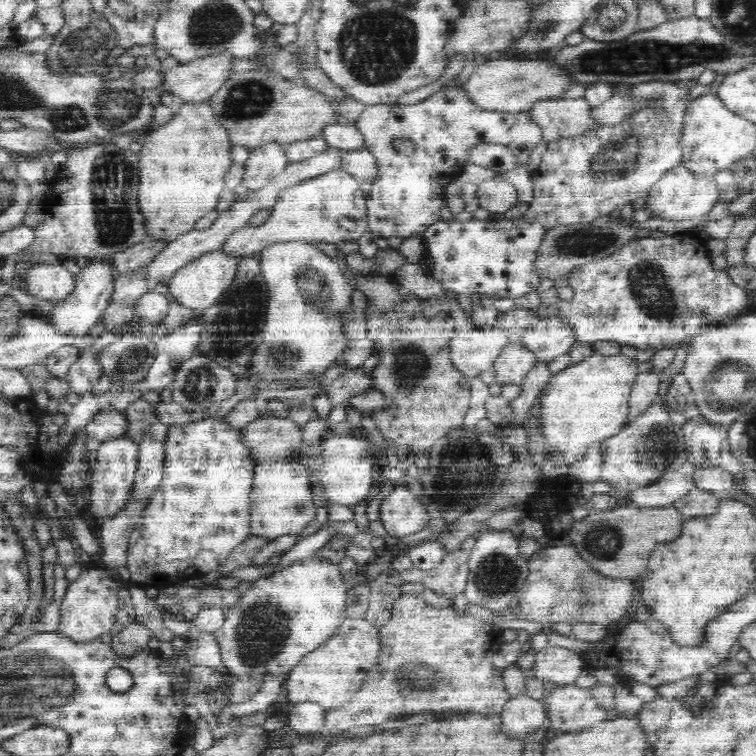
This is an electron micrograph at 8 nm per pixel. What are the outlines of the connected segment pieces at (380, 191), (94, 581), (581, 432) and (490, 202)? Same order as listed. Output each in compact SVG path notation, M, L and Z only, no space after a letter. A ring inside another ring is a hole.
M452 82L444 85L440 90L416 104L397 104L392 102L378 102L379 104L366 105L364 112L358 116L355 125L365 138L365 147L371 150L377 158L376 178L364 196L366 205L366 220L368 230L377 238L410 238L424 234L432 224L441 221L440 215L446 193L444 189L450 182L460 179L464 167L470 163L471 152L474 147L484 143L505 144L516 155L517 164L527 164L532 150L538 142L542 142L543 130L531 111L504 112L484 109L474 102L465 91L465 83ZM396 138L412 140L414 152L398 152L392 146Z
M88 569L68 585L60 604L60 620L56 632L68 637L75 643L96 640L101 634L110 633L118 610L118 584L103 570Z
M590 353L581 362L572 363L553 376L539 396L541 424L550 456L558 456L562 462L572 462L594 442L599 443L618 434L628 424L630 397L638 378L638 365L635 356Z
M501 174L478 185L476 201L492 214L505 213L512 206L520 205L517 188Z

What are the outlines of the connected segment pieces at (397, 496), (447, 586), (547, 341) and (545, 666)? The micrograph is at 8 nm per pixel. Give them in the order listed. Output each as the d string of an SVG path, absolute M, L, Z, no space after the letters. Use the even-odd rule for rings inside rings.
M396 486L381 504L379 519L388 535L401 538L420 532L429 524L430 514L420 497L409 487Z
M462 549L447 553L434 566L424 571L423 585L445 599L452 600L465 591L469 553Z
M560 316L543 318L536 326L518 335L523 345L535 352L541 362L549 363L556 356L569 354L578 344L576 329Z
M548 643L535 652L534 657L535 668L522 671L522 676L538 678L551 686L574 684L584 668L582 655L565 646L550 646Z

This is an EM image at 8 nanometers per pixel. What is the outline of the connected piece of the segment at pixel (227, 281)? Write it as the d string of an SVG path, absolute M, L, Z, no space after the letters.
M222 251L204 253L191 260L186 266L174 273L168 281L169 296L175 302L195 311L201 311L214 306L233 283L239 265L239 258L228 256Z

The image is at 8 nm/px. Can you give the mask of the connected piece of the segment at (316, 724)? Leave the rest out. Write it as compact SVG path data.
M304 701L290 705L287 724L300 735L312 735L312 732L320 732L326 726L326 708L319 702Z

